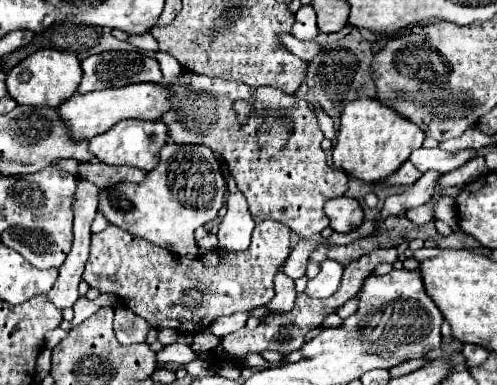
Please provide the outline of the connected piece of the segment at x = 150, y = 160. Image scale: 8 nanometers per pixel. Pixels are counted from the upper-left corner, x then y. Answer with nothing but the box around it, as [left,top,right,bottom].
[89,120,167,170]

